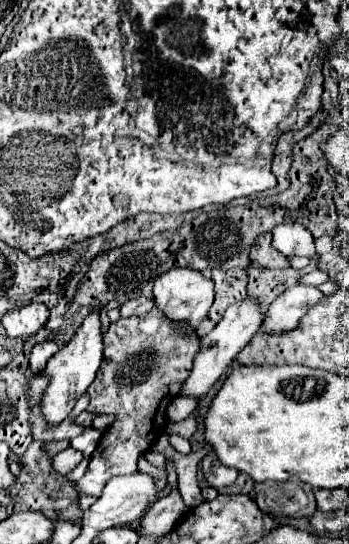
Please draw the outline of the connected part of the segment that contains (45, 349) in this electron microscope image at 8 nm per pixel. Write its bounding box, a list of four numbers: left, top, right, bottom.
[30,342,58,374]

